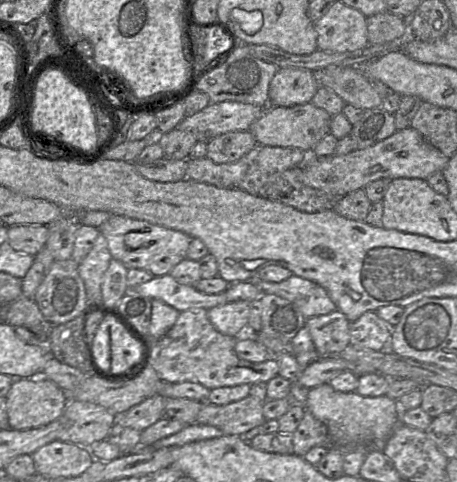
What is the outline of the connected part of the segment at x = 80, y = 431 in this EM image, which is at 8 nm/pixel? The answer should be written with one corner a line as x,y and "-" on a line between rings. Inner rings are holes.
70,398
63,416
70,421
70,427
63,429
58,439
84,447
107,439
115,419
115,414
101,405

